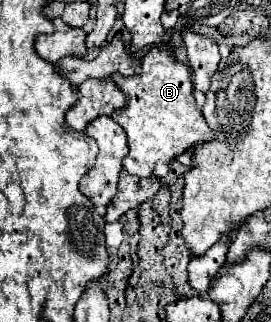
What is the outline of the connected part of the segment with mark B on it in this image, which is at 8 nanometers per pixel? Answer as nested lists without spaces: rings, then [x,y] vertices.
[[[152,48],[142,62],[142,74],[128,78],[114,74],[112,78],[116,86],[126,94],[124,108],[112,114],[112,118],[122,124],[128,134],[130,152],[124,158],[126,172],[134,176],[150,176],[156,162],[170,162],[178,152],[186,152],[188,148],[214,138],[214,132],[206,124],[194,100],[190,66],[176,60],[172,52],[164,48]]]

